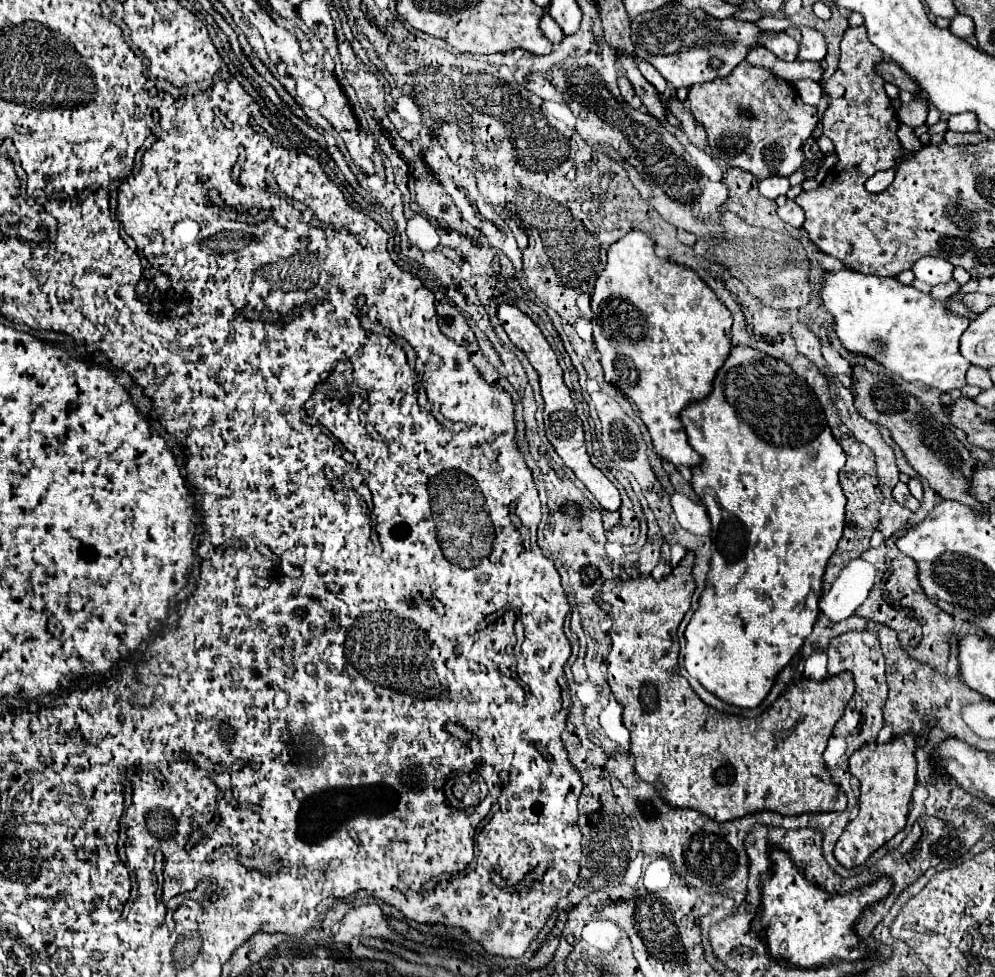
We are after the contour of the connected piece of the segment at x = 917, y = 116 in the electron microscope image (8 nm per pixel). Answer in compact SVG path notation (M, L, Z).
M912 100L908 104L902 104L898 108L898 118L900 122L904 122L910 128L916 128L920 124L926 122L926 114L928 114L928 106L924 100Z

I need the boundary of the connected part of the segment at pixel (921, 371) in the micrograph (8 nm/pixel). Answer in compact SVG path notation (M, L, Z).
M830 272L822 280L822 300L826 310L836 320L836 334L842 340L842 346L850 352L862 352L882 366L890 368L904 380L920 380L930 388L938 388L940 392L960 390L966 384L966 370L970 362L960 354L958 342L962 332L968 328L970 320L958 314L952 314L946 302L932 298L926 292L916 290L914 286L904 286L894 278L866 276L860 272Z

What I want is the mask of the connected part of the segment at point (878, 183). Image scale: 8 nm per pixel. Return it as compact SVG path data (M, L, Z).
M895 169L877 172L866 183L866 189L871 193L880 193L884 191L894 180Z

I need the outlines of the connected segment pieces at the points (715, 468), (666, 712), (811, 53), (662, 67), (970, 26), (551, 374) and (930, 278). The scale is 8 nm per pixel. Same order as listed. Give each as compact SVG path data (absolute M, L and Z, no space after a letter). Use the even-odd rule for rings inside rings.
M734 346L730 350L730 356L718 370L712 392L698 402L690 402L682 412L680 420L686 428L688 442L692 448L702 456L700 466L692 466L692 488L700 496L700 500L706 504L706 510L712 520L712 560L710 560L710 572L706 580L706 588L700 596L700 606L694 612L684 636L686 636L686 656L684 656L684 666L686 670L712 694L722 698L728 704L740 706L740 708L756 708L766 694L770 692L776 674L792 660L792 656L800 650L804 644L806 636L812 632L812 626L818 616L818 600L822 594L822 576L828 564L828 558L834 554L838 540L842 538L842 528L844 528L844 506L846 498L844 492L838 484L838 472L846 462L846 454L838 440L832 436L832 430L826 422L824 410L812 392L812 388L800 378L792 368L784 362L778 360L766 352L760 352L750 346Z
M686 552L686 556L680 560L680 564L666 578L662 578L662 580L654 580L652 576L640 576L636 580L620 580L620 578L614 578L614 580L604 582L602 592L600 592L600 606L606 604L608 614L614 618L614 624L610 628L612 648L610 648L610 654L606 658L608 684L610 684L612 692L614 692L616 702L620 702L622 708L624 708L622 718L624 718L624 726L630 730L630 742L632 742L630 752L636 758L634 760L636 774L642 780L654 784L660 790L660 796L666 802L672 802L674 806L684 806L684 808L700 810L702 814L706 814L708 818L718 820L718 822L726 822L728 818L740 818L740 814L748 814L748 810L776 810L778 814L804 814L804 812L812 812L812 810L846 810L846 796L832 782L832 776L830 776L830 772L828 772L828 768L824 764L822 752L826 750L826 744L828 744L828 738L832 736L834 724L842 718L844 708L848 706L850 698L854 696L854 680L852 680L852 674L850 672L840 672L840 674L828 676L824 680L806 680L806 678L800 678L794 684L790 684L786 688L786 692L782 692L778 696L778 700L766 712L762 712L756 718L742 718L742 716L736 716L736 714L728 714L728 718L726 718L724 712L718 712L718 710L710 708L708 704L704 704L700 700L700 696L690 688L688 680L678 672L680 644L678 644L676 632L678 632L678 626L680 626L684 614L690 610L690 598L692 598L694 588L696 588L694 578L692 578L692 564L694 564L694 552Z
M802 26L800 32L802 32L802 42L800 42L798 60L816 60L816 62L824 60L824 56L826 56L824 34L814 28L808 28L808 26Z
M680 4L664 6L632 20L634 54L650 62L674 88L690 88L694 84L714 82L730 76L732 70L746 60L748 52L760 46L762 34L772 36L776 32L762 30L754 22L744 22L738 18L718 20L700 8L686 8Z
M956 14L956 16L950 20L948 30L950 30L954 36L958 36L958 38L968 38L968 36L974 34L974 22L972 22L972 18L968 18L968 16Z
M500 304L498 308L498 318L500 324L504 326L506 334L510 336L510 340L528 356L530 364L536 368L536 372L540 374L540 386L542 386L542 396L546 402L546 410L544 410L544 428L546 428L546 438L552 442L554 450L558 452L558 456L564 460L564 464L576 474L576 478L596 496L596 500L602 504L602 508L606 508L608 512L616 512L620 508L620 494L616 490L616 486L598 470L592 466L588 452L586 452L586 444L584 444L584 430L582 430L582 422L576 414L576 406L572 402L570 390L566 388L564 380L562 380L562 368L556 360L554 350L550 348L548 340L544 338L542 330L532 322L532 318L528 314L524 314L520 308L510 306L510 304Z
M924 256L912 266L914 276L930 286L950 282L952 270L954 270L954 266L950 262L944 262L942 258L936 258L936 256Z

